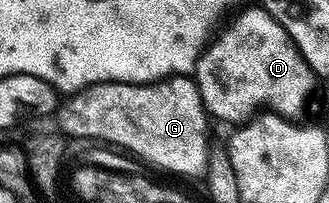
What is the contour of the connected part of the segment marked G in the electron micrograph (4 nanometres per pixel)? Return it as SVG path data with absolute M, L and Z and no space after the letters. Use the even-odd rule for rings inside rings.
M190 75L169 76L165 80L157 80L154 84L122 84L121 82L105 82L104 84L94 84L88 88L83 88L79 92L70 93L60 103L57 109L57 123L59 131L64 137L71 138L76 136L79 140L104 140L107 144L116 144L119 148L124 148L127 152L132 152L135 156L140 156L147 164L152 164L155 168L164 168L167 172L176 172L179 176L195 176L204 171L207 167L207 158L209 155L209 143L207 144L207 120L209 113L203 107L203 99L199 93L199 87L195 85L194 79Z

